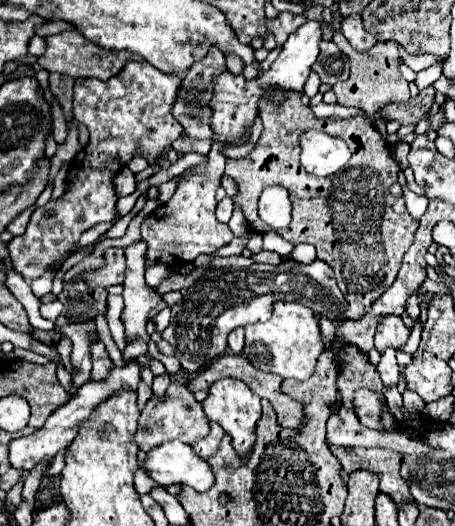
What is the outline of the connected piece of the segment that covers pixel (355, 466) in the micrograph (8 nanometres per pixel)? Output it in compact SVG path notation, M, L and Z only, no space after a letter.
M328 444L328 448L332 448L332 454L338 456L340 466L344 472L356 472L356 470L368 470L372 474L376 474L380 478L380 492L392 496L392 500L396 500L398 504L404 502L412 502L412 496L408 494L408 482L400 476L400 464L402 464L402 456L398 452L392 452L388 448L348 448L348 446L334 446Z

